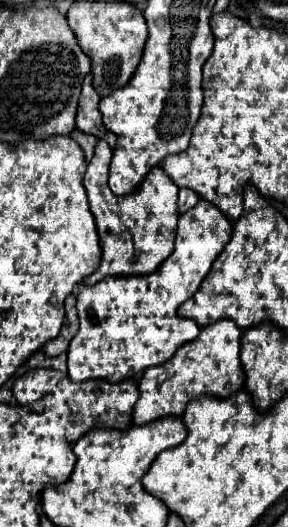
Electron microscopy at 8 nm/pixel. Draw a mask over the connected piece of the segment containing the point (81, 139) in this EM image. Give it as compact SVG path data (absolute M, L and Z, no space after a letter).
M75 129L75 131L71 133L71 137L81 145L81 149L85 151L85 159L89 161L89 159L93 157L93 149L95 149L97 137L93 137L93 135L89 135L89 133L83 133L83 131L79 131L79 129Z

